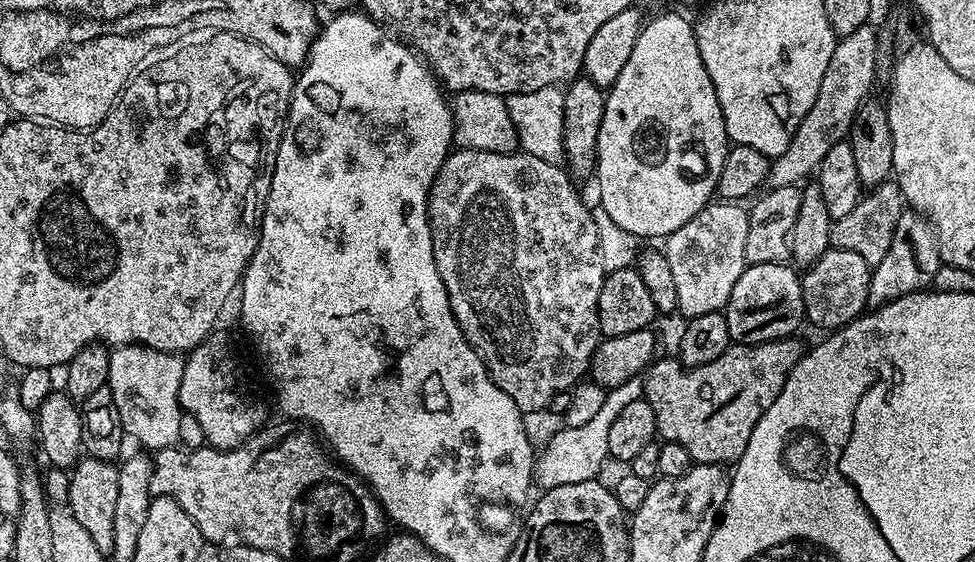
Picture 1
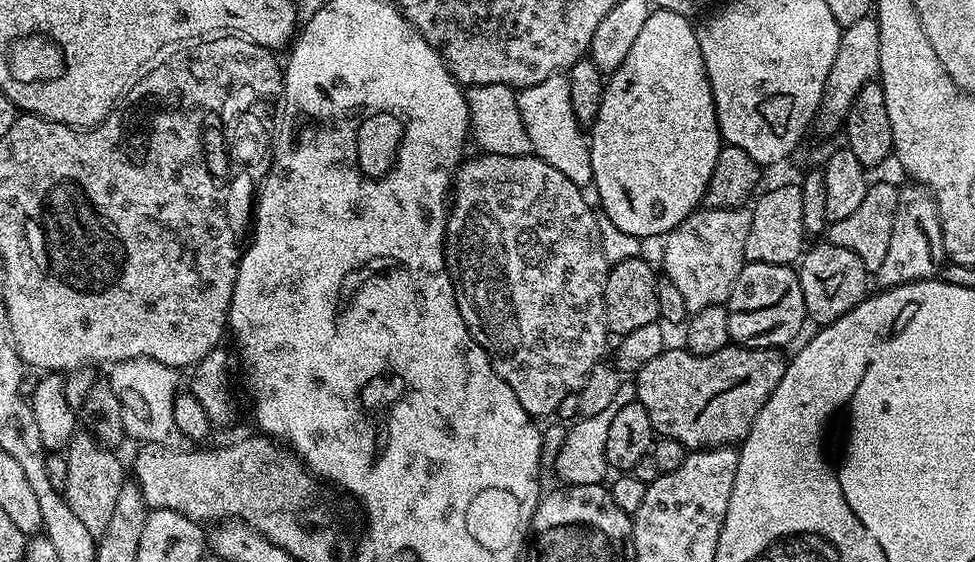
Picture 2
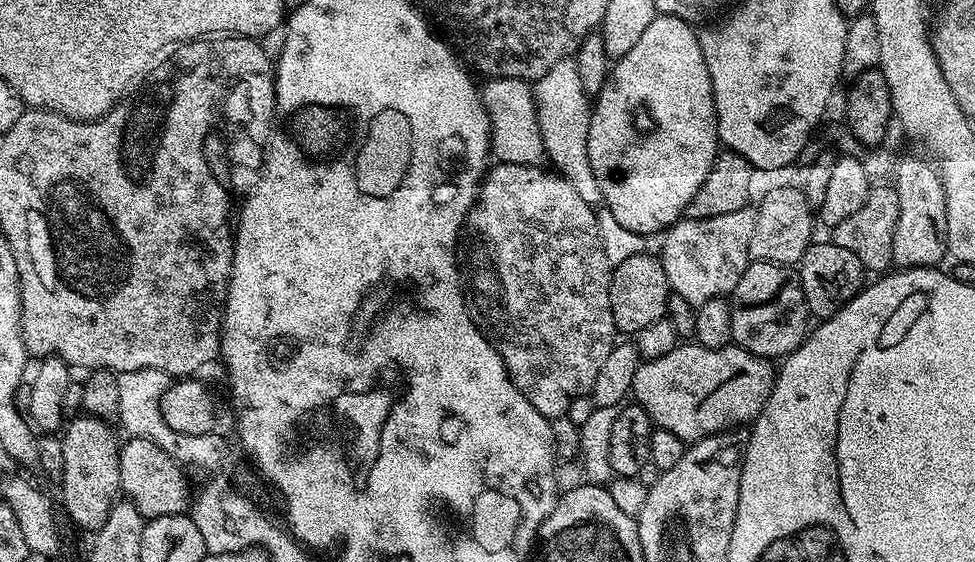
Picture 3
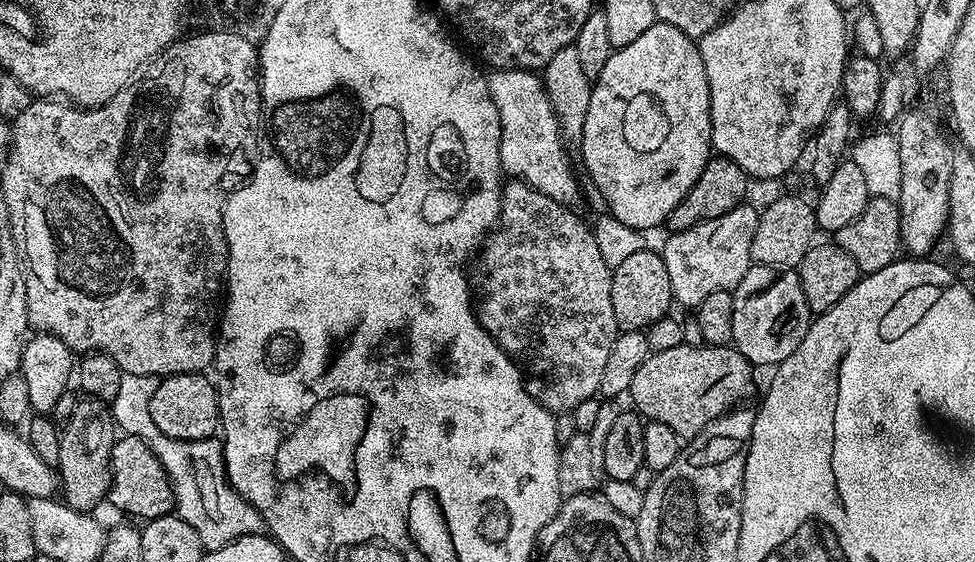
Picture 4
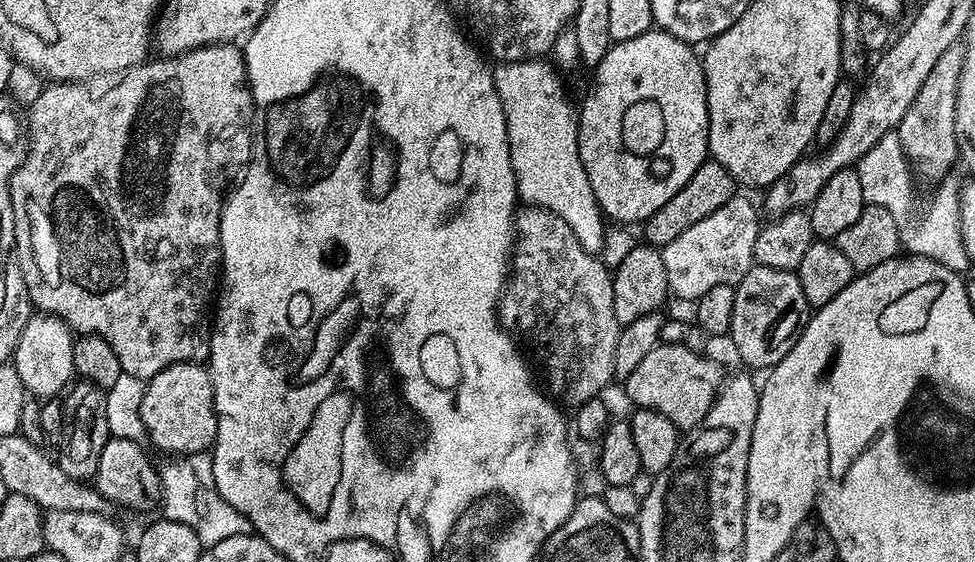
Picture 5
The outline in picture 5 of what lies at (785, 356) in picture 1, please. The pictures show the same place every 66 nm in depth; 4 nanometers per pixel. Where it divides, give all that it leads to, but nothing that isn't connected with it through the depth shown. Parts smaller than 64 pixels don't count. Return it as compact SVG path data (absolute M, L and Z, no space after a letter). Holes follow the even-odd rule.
M685 343L657 344L642 363L634 370L634 374L626 377L628 396L636 408L649 408L666 418L678 430L696 428L706 418L710 406L716 401L716 393L726 379L726 372L719 360L699 356L690 350Z

